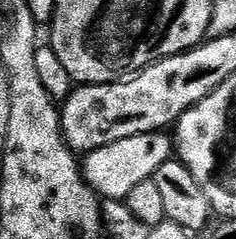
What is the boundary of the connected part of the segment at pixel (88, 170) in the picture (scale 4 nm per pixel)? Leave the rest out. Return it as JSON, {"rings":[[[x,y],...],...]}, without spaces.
{"rings":[[[151,133],[124,137],[124,141],[112,141],[112,145],[104,145],[100,149],[89,152],[81,160],[80,166],[86,186],[95,195],[103,200],[124,201],[128,197],[128,193],[132,193],[132,189],[136,189],[136,185],[151,182],[165,168],[162,166],[169,159],[172,159],[171,136],[166,133]]]}

